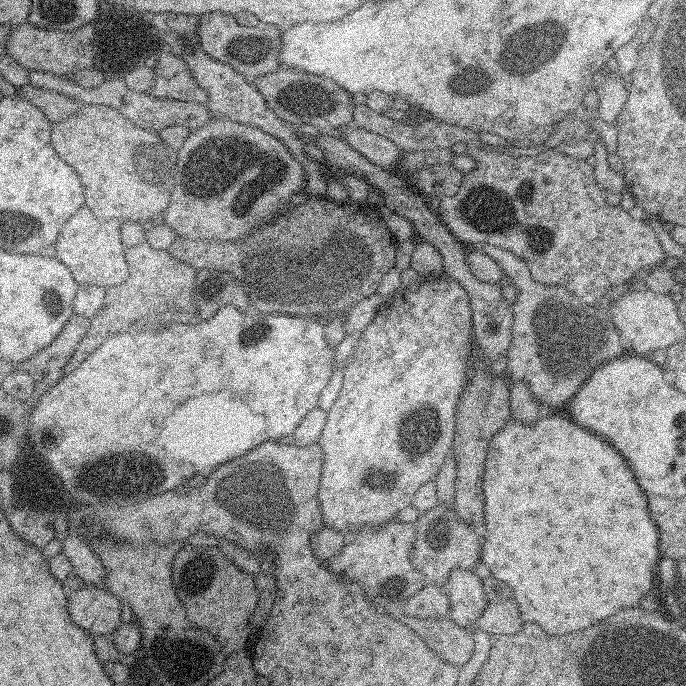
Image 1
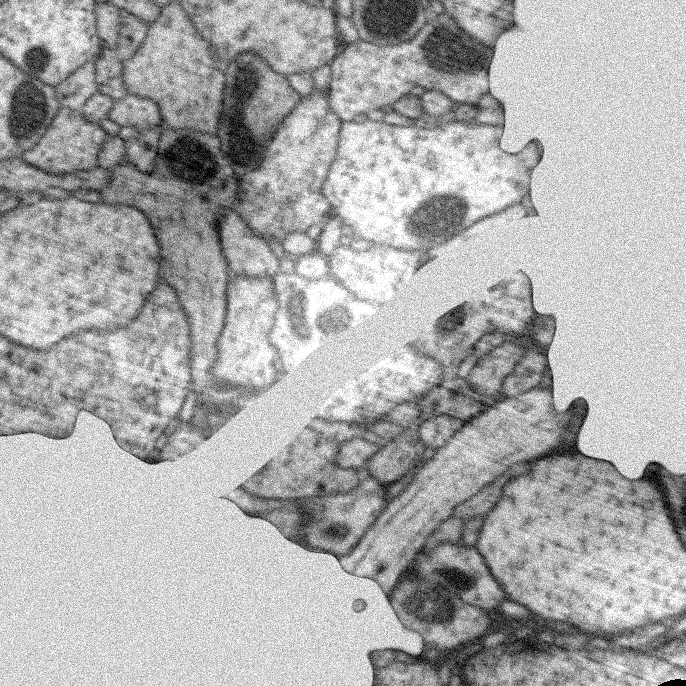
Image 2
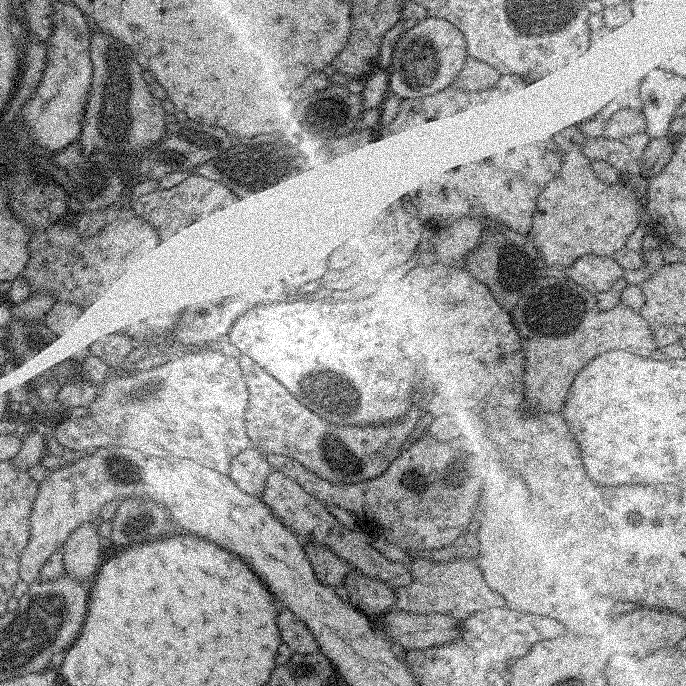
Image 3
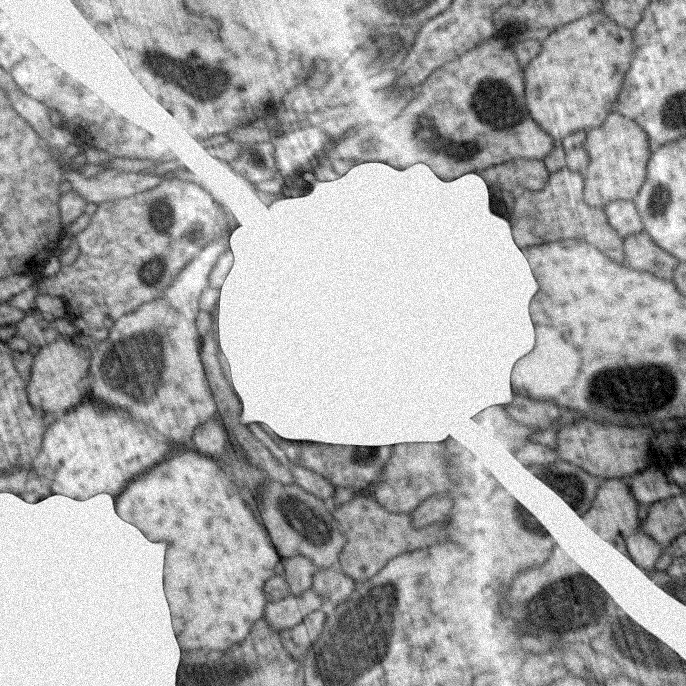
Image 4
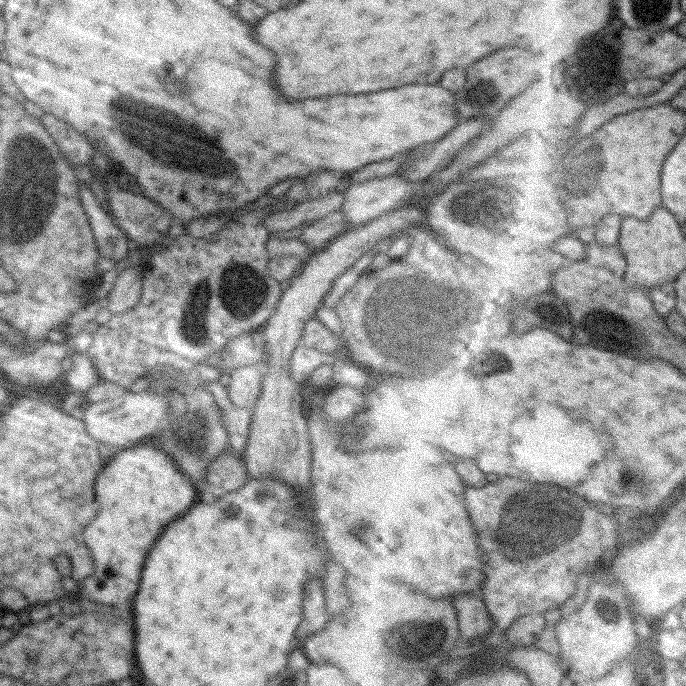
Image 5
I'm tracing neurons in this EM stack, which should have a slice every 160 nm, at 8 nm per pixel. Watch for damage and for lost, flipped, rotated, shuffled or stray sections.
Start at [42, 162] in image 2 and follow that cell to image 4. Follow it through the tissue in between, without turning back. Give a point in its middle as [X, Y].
[617, 161]

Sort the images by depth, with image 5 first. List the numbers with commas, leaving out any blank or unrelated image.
5, 1, 4, 3, 2

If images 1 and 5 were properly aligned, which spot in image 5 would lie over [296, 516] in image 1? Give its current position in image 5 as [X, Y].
[491, 549]

